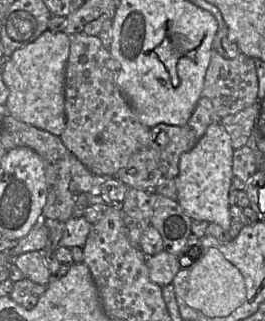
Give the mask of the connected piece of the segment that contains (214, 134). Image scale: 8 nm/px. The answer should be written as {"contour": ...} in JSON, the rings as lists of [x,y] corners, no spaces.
{"contour":[[[221,123],[211,124],[197,144],[180,157],[179,173],[175,179],[177,201],[192,220],[215,223],[230,230],[229,191],[232,185],[234,149],[230,136]]]}

